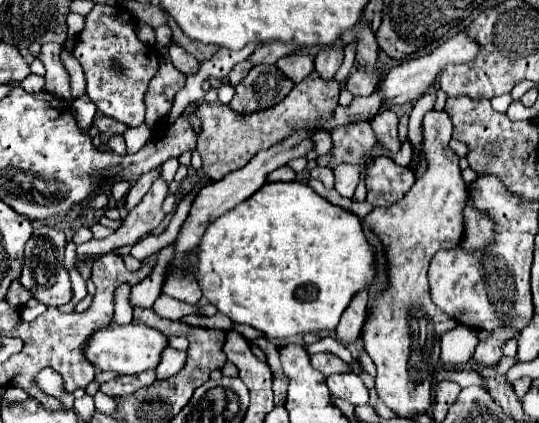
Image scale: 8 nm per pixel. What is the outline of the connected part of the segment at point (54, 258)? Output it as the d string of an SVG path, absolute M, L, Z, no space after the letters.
M41 227L33 233L33 237L25 245L23 257L23 271L21 271L21 285L31 291L31 295L43 305L65 305L71 301L71 283L69 273L63 263L65 253L65 235L55 227Z

